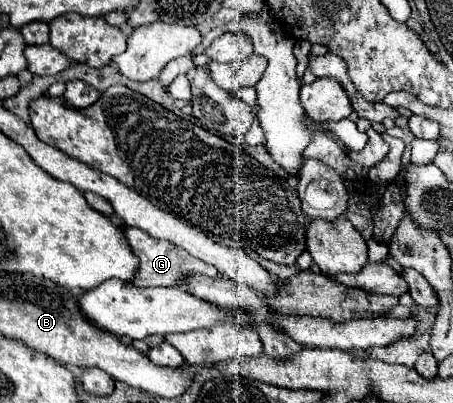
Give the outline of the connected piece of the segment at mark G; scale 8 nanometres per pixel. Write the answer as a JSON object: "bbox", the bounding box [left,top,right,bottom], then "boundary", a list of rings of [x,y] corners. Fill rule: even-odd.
{"bbox":[124,227,218,287],"boundary":[[[124,227],[124,235],[126,235],[126,239],[128,239],[132,251],[134,251],[134,253],[138,255],[138,259],[140,259],[138,273],[136,273],[136,277],[134,277],[134,281],[132,281],[132,283],[138,285],[138,287],[156,287],[156,285],[166,285],[166,287],[168,287],[168,285],[178,285],[180,279],[184,279],[184,277],[190,275],[190,273],[202,273],[202,275],[206,275],[206,277],[216,277],[216,275],[218,275],[218,271],[216,271],[212,265],[208,265],[208,263],[204,263],[204,261],[192,257],[190,253],[184,253],[184,249],[180,249],[180,247],[176,247],[176,245],[172,245],[172,243],[154,239],[154,237],[150,237],[148,233],[144,233],[144,231],[140,231],[140,229]]]}

